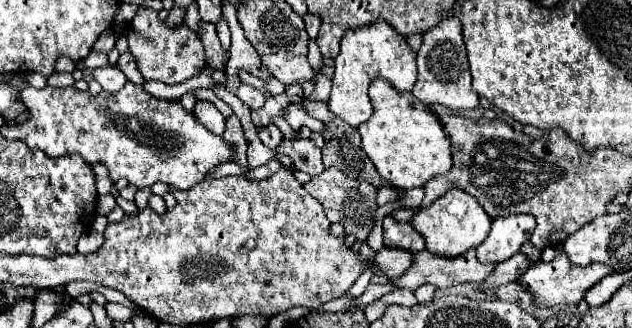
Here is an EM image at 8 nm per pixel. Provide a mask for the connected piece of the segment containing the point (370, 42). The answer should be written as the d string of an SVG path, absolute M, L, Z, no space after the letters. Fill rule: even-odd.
M377 21L357 29L351 29L341 39L341 53L335 59L335 75L333 89L329 97L329 109L337 117L341 117L351 127L359 127L371 117L371 99L367 95L367 87L373 79L387 79L397 91L411 91L417 79L415 53L407 45L405 37L399 35L389 23Z

